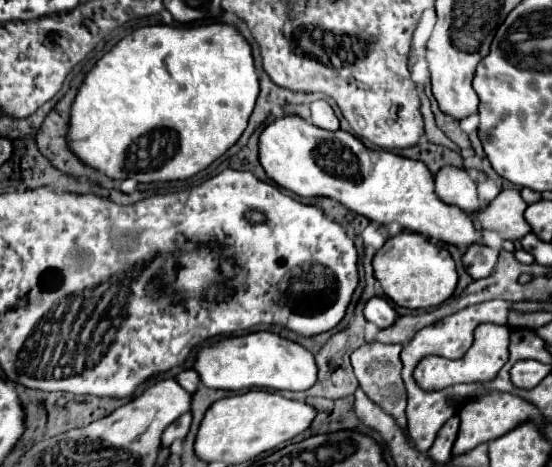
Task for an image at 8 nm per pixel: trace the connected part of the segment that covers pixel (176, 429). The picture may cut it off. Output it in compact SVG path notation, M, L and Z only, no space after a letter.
M183 415L183 419L177 419L177 423L173 423L173 425L169 425L169 427L165 429L165 435L163 435L163 447L169 449L171 443L173 443L175 439L183 441L183 439L187 437L189 429L191 429L191 415Z

